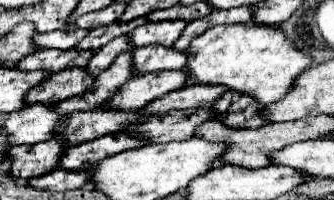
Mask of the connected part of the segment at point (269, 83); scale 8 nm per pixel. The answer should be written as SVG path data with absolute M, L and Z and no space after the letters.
M253 20L249 24L219 24L209 28L205 34L197 36L189 46L187 52L191 52L193 56L189 58L185 72L191 76L191 84L223 84L231 90L243 92L253 96L255 100L263 102L263 104L271 104L281 100L293 86L293 80L305 72L307 68L313 66L313 58L311 54L303 52L297 42L293 42L293 38L289 38L281 28L277 26L263 26L263 24L255 24Z

